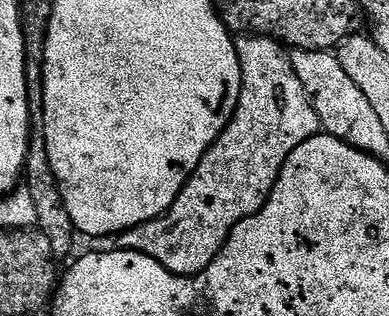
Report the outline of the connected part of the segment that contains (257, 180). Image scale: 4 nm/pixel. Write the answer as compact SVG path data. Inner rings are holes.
M240 34L235 37L238 62L242 66L242 94L238 98L238 106L222 134L217 138L194 175L186 182L186 186L178 194L178 198L170 206L170 210L156 220L140 224L137 228L127 228L117 236L97 236L94 248L97 252L141 252L152 256L166 270L179 276L196 276L214 262L214 258L222 250L230 230L242 222L242 218L250 218L262 210L264 203L274 190L274 182L290 154L302 142L321 131L320 119L312 105L312 99L306 94L304 83L294 70L289 53L285 51L279 40L270 36Z

